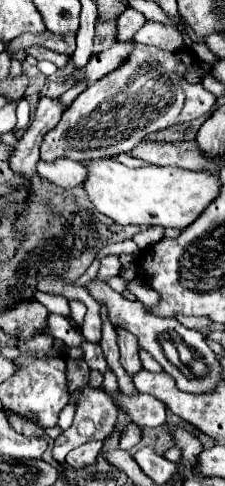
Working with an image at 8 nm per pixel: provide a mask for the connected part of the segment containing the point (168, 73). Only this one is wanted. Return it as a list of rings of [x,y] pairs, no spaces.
[[[136,43],[132,55],[124,61],[124,65],[118,67],[114,73],[106,75],[104,79],[92,83],[84,93],[80,93],[74,99],[74,103],[64,111],[60,123],[44,135],[42,145],[40,145],[40,159],[54,161],[58,157],[70,157],[74,161],[94,161],[94,159],[104,159],[104,157],[112,157],[118,153],[128,153],[148,133],[174,125],[182,111],[182,105],[184,105],[182,75],[192,63],[194,63],[194,53],[190,53],[186,49],[170,53],[170,51],[162,51],[158,47]]]

